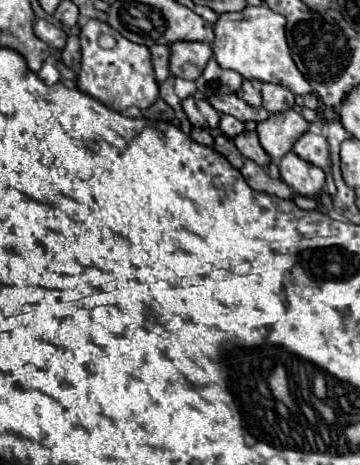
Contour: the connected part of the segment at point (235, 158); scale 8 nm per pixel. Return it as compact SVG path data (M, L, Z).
M215 134L215 146L213 146L219 154L223 154L233 168L241 168L243 166L243 156L239 154L239 150L235 148L233 140L223 136L223 134Z

